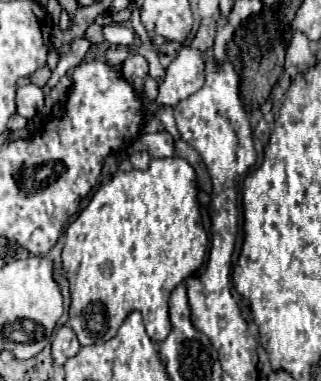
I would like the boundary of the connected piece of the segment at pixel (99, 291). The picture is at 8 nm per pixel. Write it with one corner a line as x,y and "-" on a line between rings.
152,159
146,171
132,169
128,173
116,173
94,193
88,207
66,229
62,267
70,283
68,325
76,333
82,347
102,345
116,337
126,315
132,311
142,313
146,333
154,343
166,339
170,333
170,293
204,263
208,249
208,235
202,227
196,193
196,173
186,159

